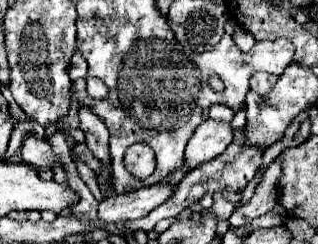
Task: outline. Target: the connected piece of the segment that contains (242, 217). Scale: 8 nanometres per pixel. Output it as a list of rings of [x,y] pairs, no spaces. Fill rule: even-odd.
[[[275,157],[263,175],[263,181],[257,185],[255,195],[249,199],[249,203],[231,213],[229,221],[233,227],[249,225],[253,219],[261,217],[261,215],[265,215],[265,211],[273,209],[273,205],[277,201],[277,179],[281,175],[281,163],[283,163],[283,157]]]

